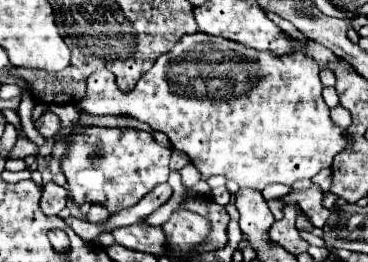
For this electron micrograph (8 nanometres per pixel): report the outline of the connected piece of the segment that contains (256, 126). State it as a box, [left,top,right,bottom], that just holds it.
[76,34,348,190]

